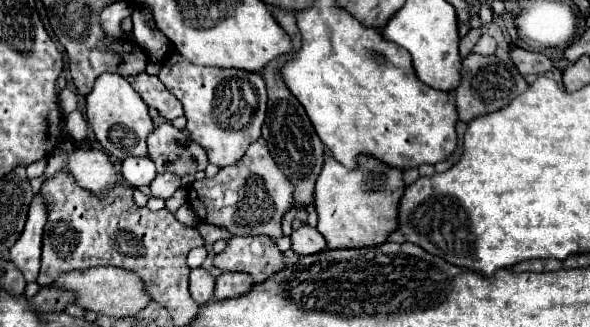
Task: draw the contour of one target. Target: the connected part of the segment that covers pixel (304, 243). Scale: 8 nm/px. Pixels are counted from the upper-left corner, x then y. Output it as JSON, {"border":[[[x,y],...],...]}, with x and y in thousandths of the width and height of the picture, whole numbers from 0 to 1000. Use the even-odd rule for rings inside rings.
{"border":[[[510,685],[510,697],[497,703],[493,734],[497,734],[497,765],[507,783],[534,777],[534,771],[544,771],[544,765],[554,758],[551,728],[531,691],[524,691],[524,685]]]}

